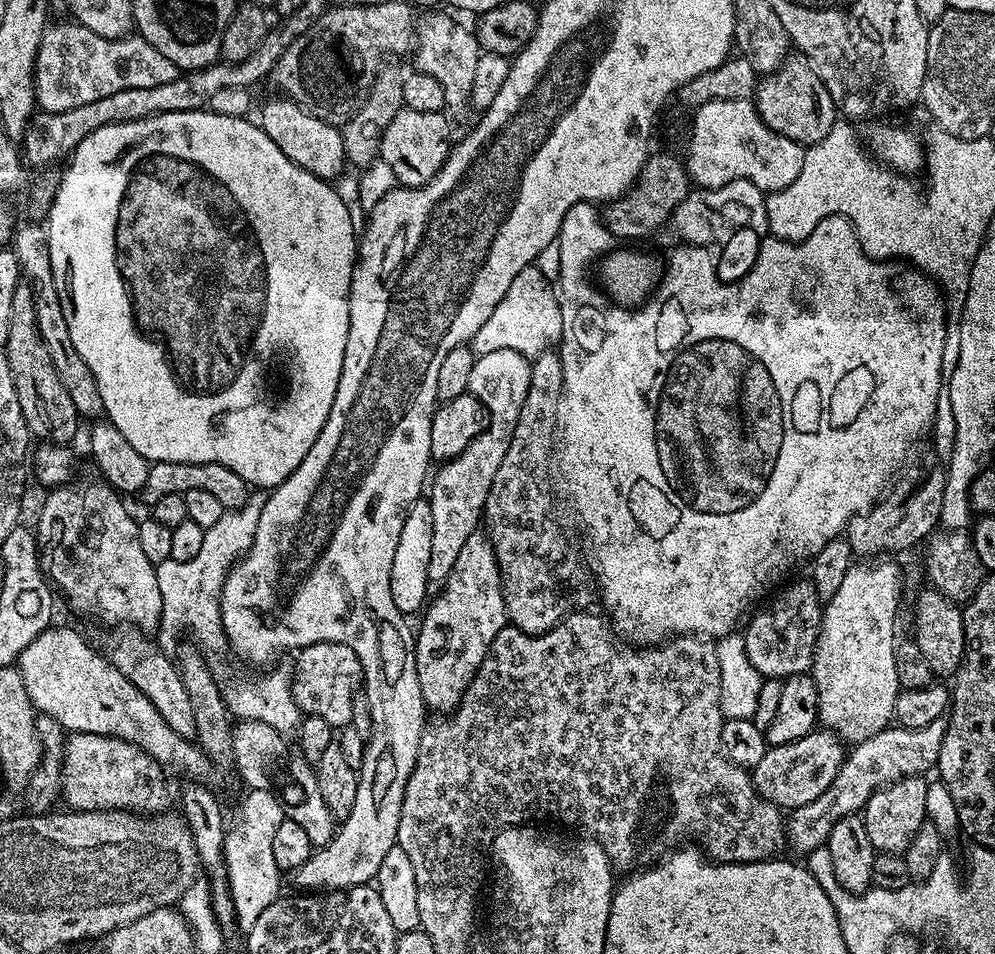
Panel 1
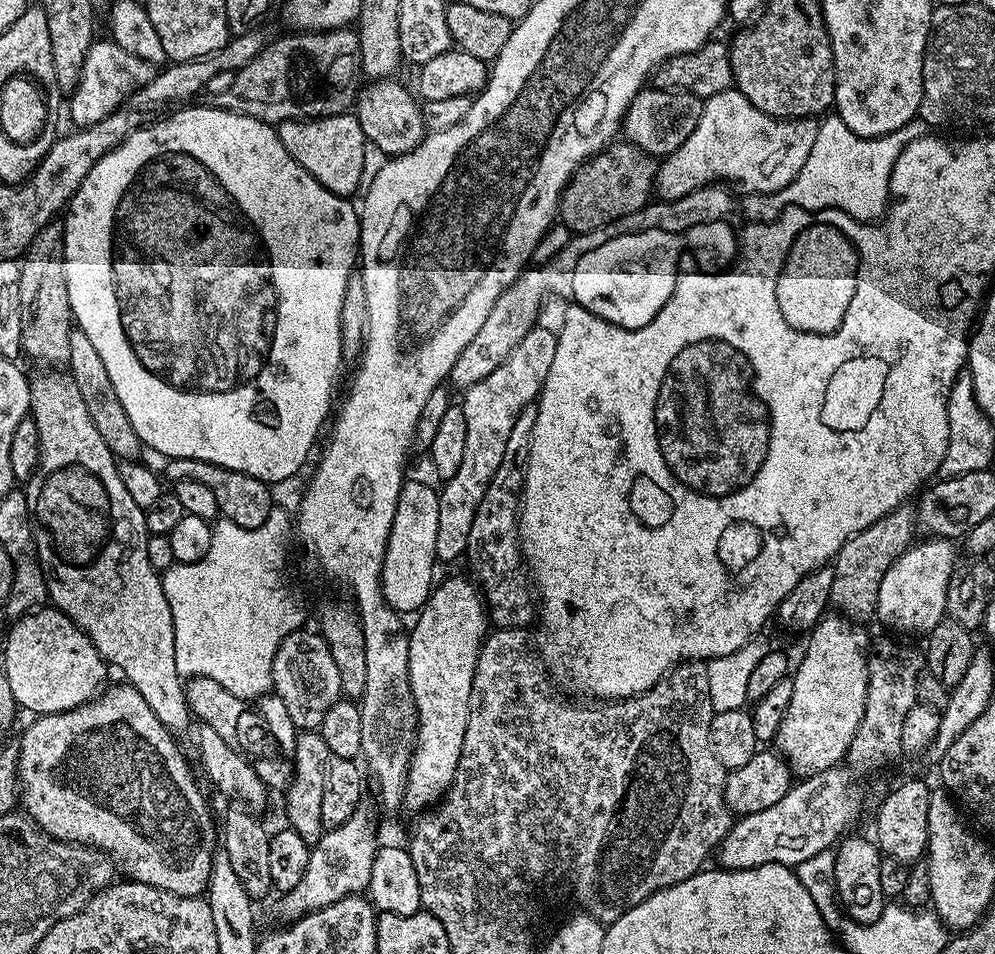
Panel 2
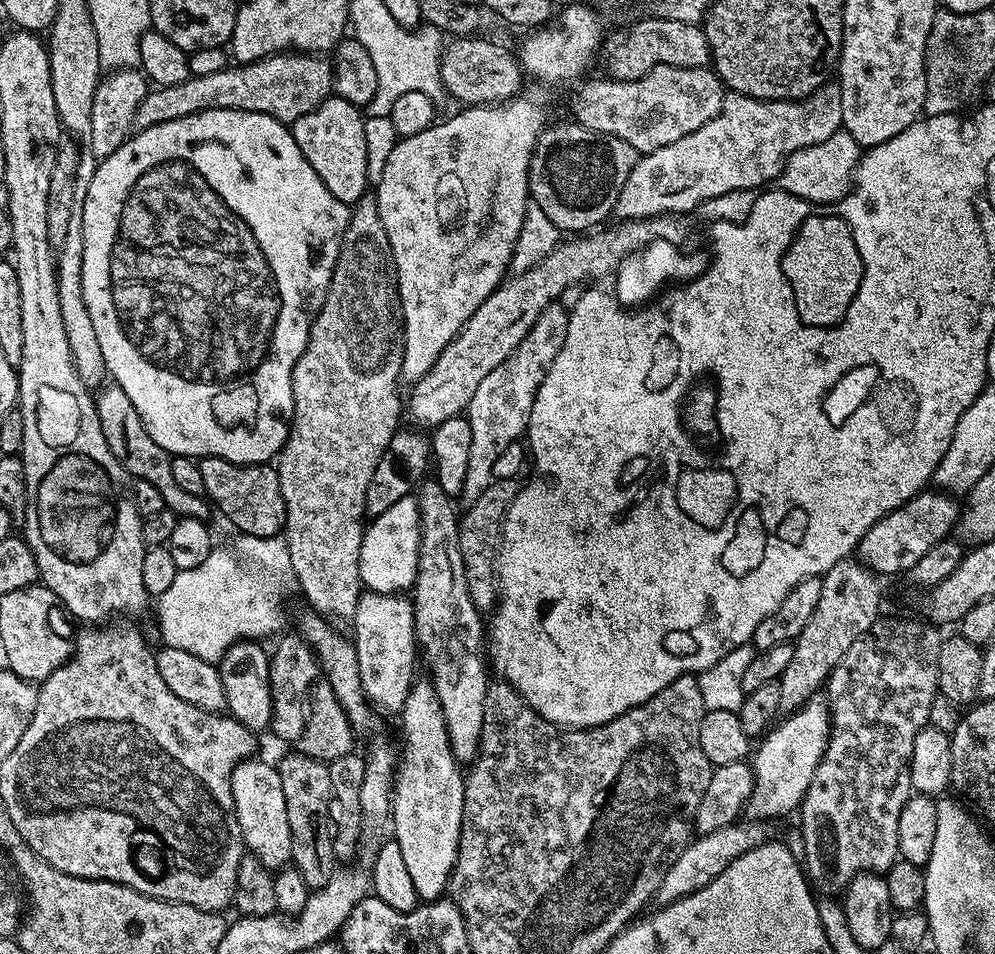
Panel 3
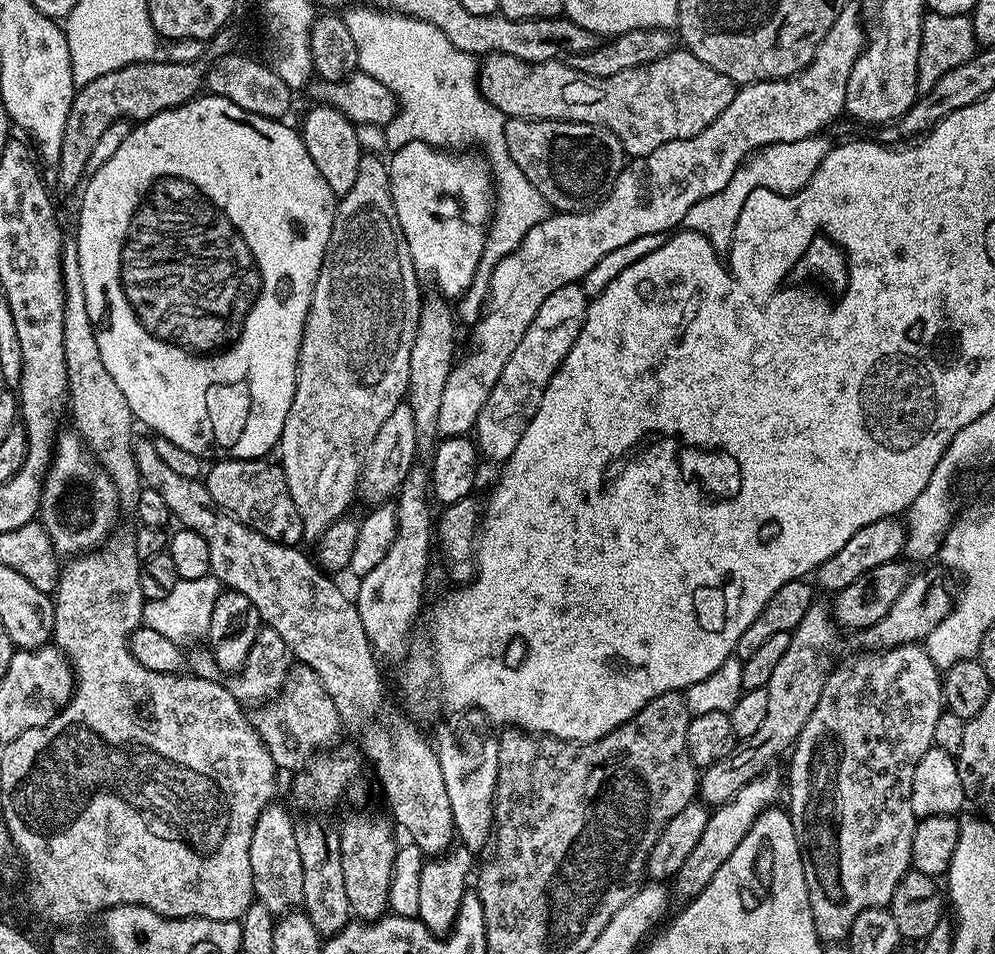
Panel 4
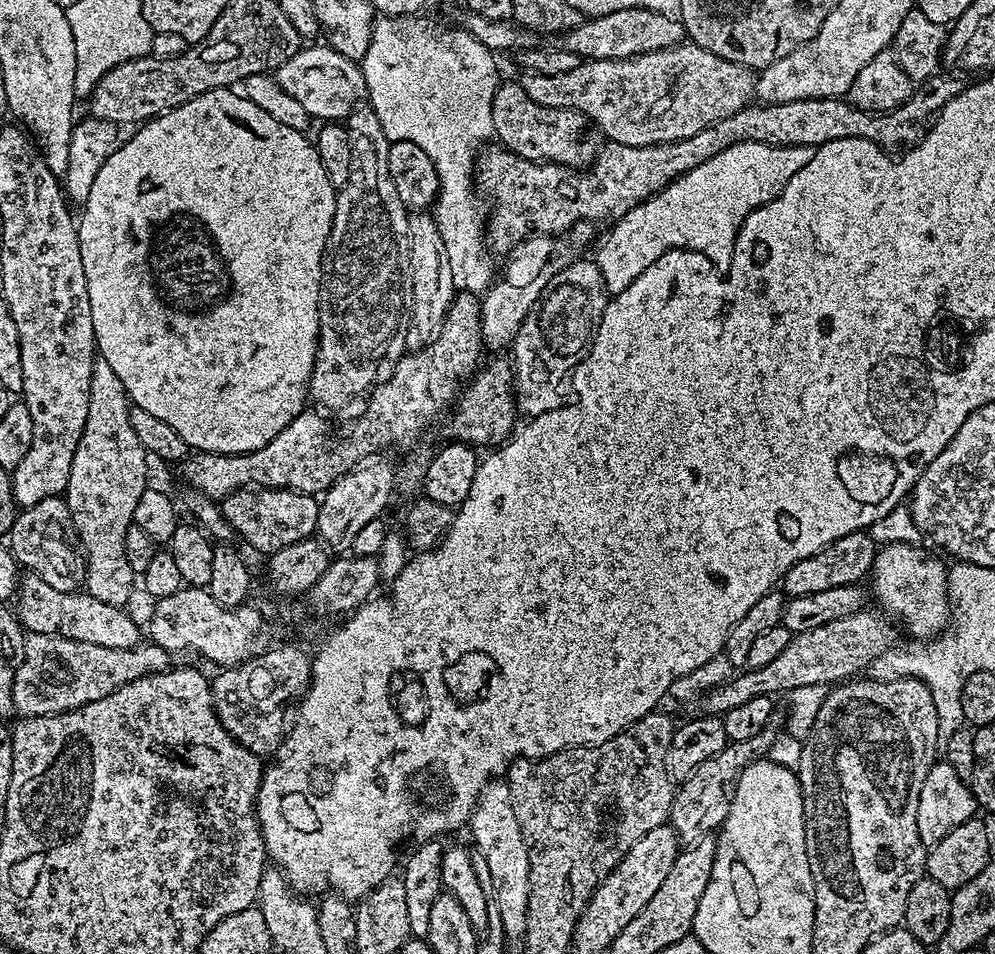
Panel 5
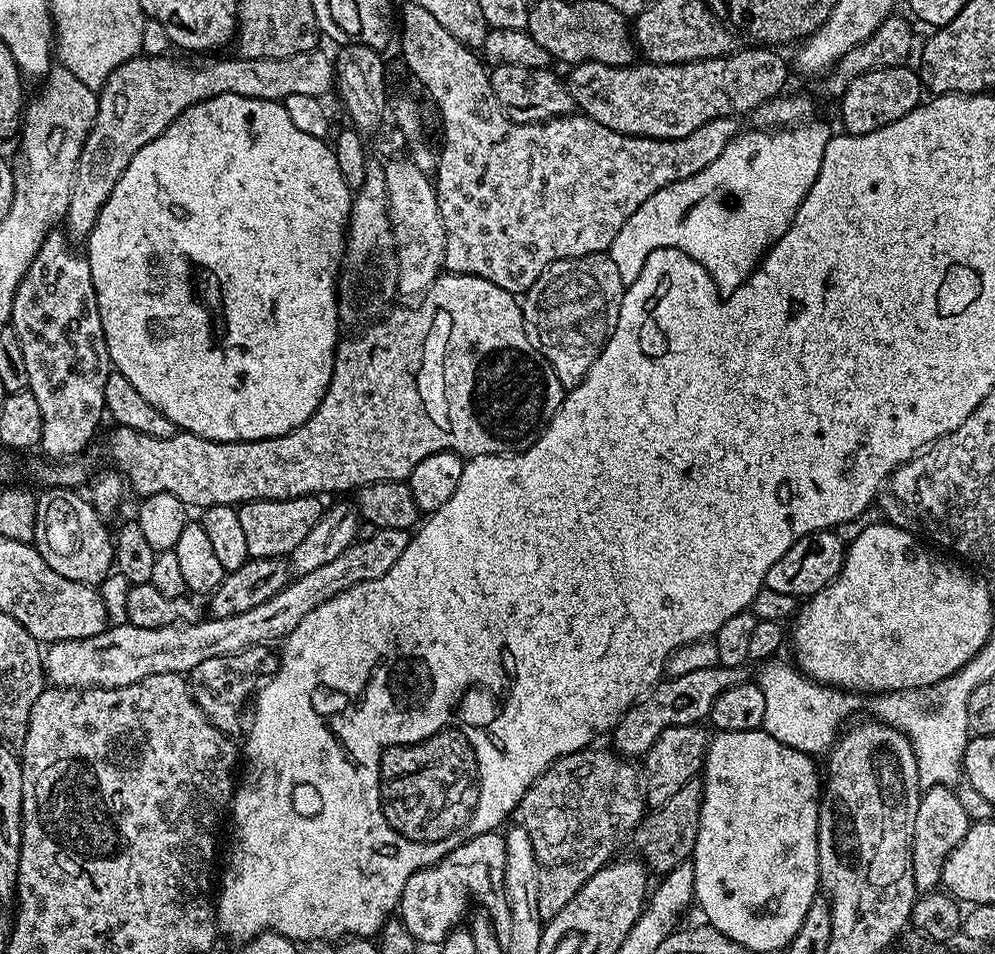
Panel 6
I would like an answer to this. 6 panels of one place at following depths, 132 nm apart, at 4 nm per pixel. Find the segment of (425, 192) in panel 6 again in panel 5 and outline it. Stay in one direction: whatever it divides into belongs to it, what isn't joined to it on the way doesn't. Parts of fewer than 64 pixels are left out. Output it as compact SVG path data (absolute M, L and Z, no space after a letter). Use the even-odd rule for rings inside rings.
M416 210L408 217L408 241L410 242L410 282L412 283L412 313L410 314L410 322L408 323L408 329L406 330L406 349L419 350L426 345L432 343L438 333L440 333L440 327L444 325L444 319L448 313L448 307L452 305L452 299L458 294L456 287L454 286L454 274L450 274L450 257L446 255L446 242L442 242L442 234L438 234L438 226L436 225L435 215L429 214L424 210Z

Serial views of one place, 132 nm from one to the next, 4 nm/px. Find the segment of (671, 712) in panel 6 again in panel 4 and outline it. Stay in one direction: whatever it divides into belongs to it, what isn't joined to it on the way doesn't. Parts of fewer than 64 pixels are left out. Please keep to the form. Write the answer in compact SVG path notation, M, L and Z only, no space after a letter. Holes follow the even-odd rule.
M940 566L925 568L928 568L925 572L920 572L917 576L915 573L909 579L906 590L898 594L898 602L890 606L890 614L886 614L886 618L859 633L865 649L883 650L897 648L903 644L919 644L930 634L930 630L934 630L934 626L938 626L938 622L942 622L942 618L946 618L946 614L950 614L954 603L953 577Z

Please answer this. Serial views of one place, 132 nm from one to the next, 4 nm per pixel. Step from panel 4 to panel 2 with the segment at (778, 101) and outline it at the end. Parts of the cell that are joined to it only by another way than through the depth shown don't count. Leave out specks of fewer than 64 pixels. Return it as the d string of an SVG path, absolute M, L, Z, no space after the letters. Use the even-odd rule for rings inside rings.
M730 87L722 94L714 94L704 100L704 109L698 118L698 126L694 126L694 134L690 134L690 138L686 138L686 142L682 142L678 150L659 161L655 191L660 200L677 200L699 188L707 188L717 182L727 182L729 185L741 184L745 188L743 191L748 194L777 192L790 186L798 170L806 166L806 158L810 158L810 149L818 138L819 129L819 123L812 118L779 120L777 116L766 114L736 91L735 87Z

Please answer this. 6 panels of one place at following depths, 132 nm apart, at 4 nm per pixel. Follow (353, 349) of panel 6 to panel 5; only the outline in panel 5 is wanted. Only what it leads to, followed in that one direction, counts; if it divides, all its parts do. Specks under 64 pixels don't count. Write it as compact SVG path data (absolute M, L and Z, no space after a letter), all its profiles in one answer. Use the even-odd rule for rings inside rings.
M461 292L452 299L452 305L448 307L448 313L444 319L444 325L440 327L440 333L436 336L436 339L419 350L409 351L405 356L400 359L394 366L394 370L390 374L390 378L386 378L386 382L376 385L372 389L371 395L367 397L368 409L364 412L364 417L361 418L360 424L356 424L352 428L352 432L356 436L344 436L341 440L332 440L332 436L328 433L328 424L319 416L319 411L311 412L311 410L305 410L300 413L299 416L294 417L289 424L280 431L270 442L266 442L266 446L262 446L258 450L253 452L243 452L242 454L234 454L233 456L220 456L216 452L202 452L199 454L192 454L183 461L182 467L184 467L184 480L188 483L189 489L206 494L211 500L222 502L230 494L234 494L238 490L243 488L288 488L291 492L307 492L309 494L323 494L328 491L328 487L331 486L334 481L338 479L342 474L346 474L349 470L362 459L363 456L369 454L379 453L381 450L388 450L384 448L404 448L407 444L412 444L420 436L420 427L427 422L428 416L436 416L448 403L451 402L452 396L460 388L460 380L464 380L472 371L476 368L476 363L480 360L480 351L485 351L486 345L484 342L484 335L480 333L480 300L471 292ZM507 359L492 360L468 385L456 400L456 413L452 416L452 432L457 441L481 446L499 446L512 435L517 427L516 393L514 391L514 368Z

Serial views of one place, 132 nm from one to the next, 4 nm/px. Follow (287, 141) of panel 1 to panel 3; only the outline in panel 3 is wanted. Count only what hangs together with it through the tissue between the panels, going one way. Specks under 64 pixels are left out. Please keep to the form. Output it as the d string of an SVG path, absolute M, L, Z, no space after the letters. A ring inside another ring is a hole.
M333 94L310 110L310 114L302 114L302 118L290 125L294 142L298 142L298 150L302 150L302 158L314 166L314 174L322 178L326 190L349 206L365 199L367 192L364 191L370 188L366 170L365 117L362 112L360 116L360 112L357 105Z

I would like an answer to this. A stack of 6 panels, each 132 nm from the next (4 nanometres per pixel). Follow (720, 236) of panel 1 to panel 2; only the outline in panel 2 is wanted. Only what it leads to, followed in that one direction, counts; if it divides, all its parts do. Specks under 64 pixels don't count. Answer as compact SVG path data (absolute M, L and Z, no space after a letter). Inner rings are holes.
M709 186L694 190L677 200L649 202L642 210L626 214L606 226L596 228L593 232L573 235L567 246L556 255L555 260L525 268L519 278L498 298L494 310L490 310L490 318L486 318L482 330L474 334L474 342L470 342L470 346L466 346L462 354L458 354L458 362L454 362L452 367L451 387L467 390L470 386L482 382L482 378L486 378L486 374L494 371L510 354L510 350L514 350L514 346L518 346L518 342L522 342L524 335L534 327L540 315L540 308L549 296L571 297L573 265L587 251L602 246L608 239L617 238L618 235L638 234L644 230L664 230L683 234L688 228L698 226L699 223L728 220L732 212L732 196L727 190L729 191L724 186Z

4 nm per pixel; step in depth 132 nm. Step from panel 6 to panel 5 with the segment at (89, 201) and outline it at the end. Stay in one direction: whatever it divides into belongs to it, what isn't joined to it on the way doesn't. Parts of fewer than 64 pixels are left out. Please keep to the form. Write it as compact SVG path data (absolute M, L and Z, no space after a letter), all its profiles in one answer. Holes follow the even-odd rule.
M324 42L313 48L301 47L294 58L282 62L282 66L275 69L274 77L278 86L300 103L316 122L347 121L348 115L366 96L363 67L357 61L338 54Z

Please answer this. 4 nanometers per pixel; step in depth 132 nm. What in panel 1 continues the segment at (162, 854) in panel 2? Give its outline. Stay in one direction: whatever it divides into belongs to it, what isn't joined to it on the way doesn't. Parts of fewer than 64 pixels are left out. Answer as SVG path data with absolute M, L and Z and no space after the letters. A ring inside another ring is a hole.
M73 732L64 741L62 800L77 812L159 814L169 807L165 769L150 754L117 736Z

